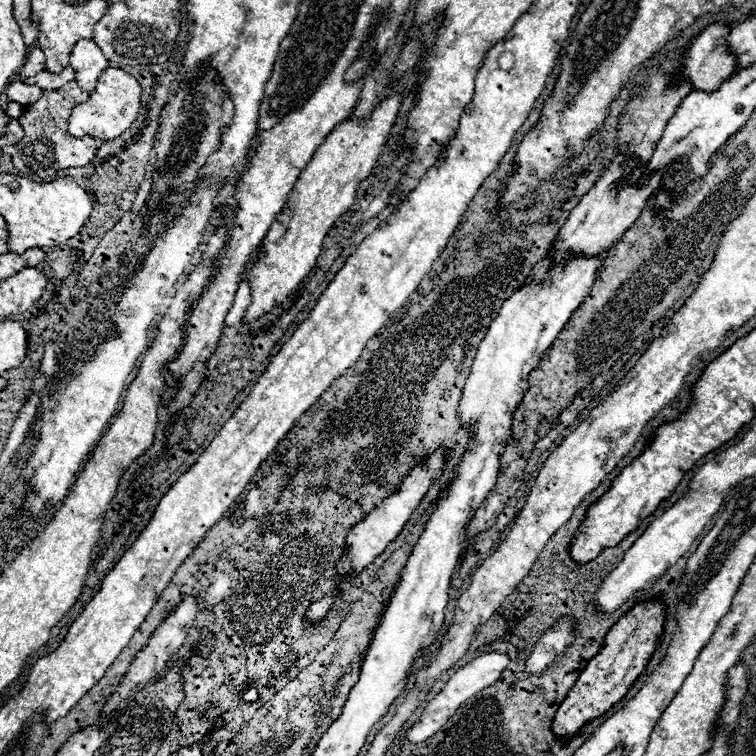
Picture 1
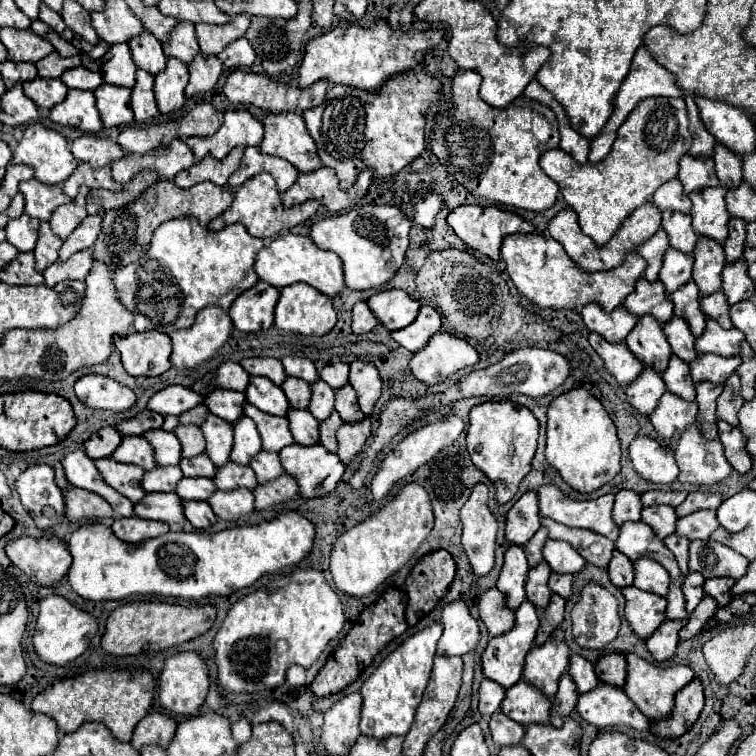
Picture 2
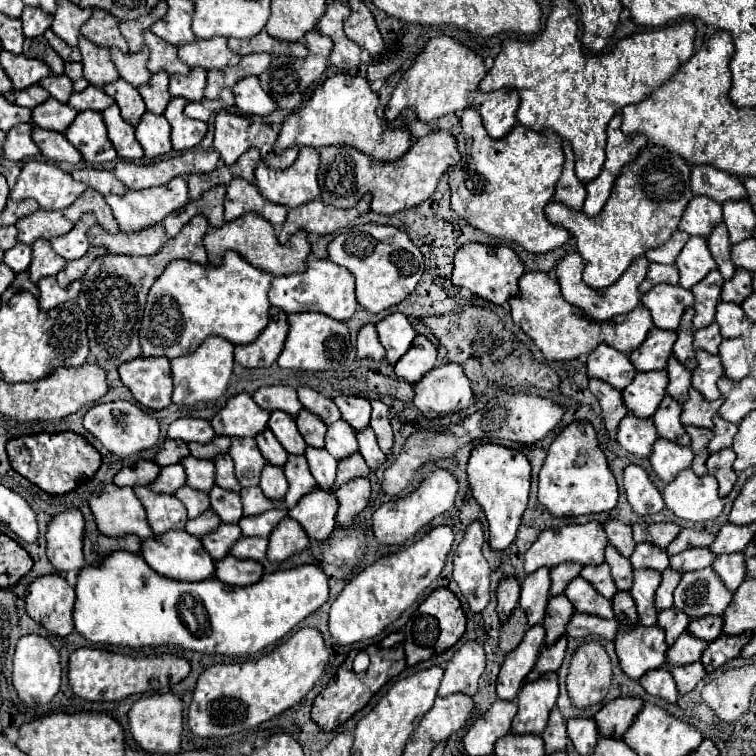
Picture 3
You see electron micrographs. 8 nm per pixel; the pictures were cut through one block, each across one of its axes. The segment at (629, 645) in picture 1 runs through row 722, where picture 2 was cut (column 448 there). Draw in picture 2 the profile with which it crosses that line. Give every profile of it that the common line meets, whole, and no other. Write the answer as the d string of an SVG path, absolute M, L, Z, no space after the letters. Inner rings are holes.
M434 550L420 558L406 578L408 606L406 620L410 626L418 622L418 614L428 614L436 602L446 594L448 586L454 580L454 558L446 550Z

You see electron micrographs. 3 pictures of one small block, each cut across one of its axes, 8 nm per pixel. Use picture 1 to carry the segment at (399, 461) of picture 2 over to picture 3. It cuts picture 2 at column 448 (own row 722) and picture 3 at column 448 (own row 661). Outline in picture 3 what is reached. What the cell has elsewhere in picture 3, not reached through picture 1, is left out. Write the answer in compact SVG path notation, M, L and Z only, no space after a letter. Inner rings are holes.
M436 470L436 472L428 474L424 478L424 482L420 484L420 488L416 488L410 496L394 500L394 502L386 502L374 512L374 516L372 516L372 532L374 532L376 540L380 544L384 544L384 546L400 546L406 540L414 538L418 530L428 526L436 516L444 514L454 504L456 490L458 490L458 484L456 484L456 480L454 480L454 476L450 472Z

